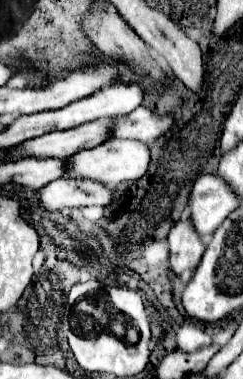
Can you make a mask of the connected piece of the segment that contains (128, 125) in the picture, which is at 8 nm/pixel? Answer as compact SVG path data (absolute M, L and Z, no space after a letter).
M139 106L127 116L117 118L117 126L109 138L121 138L121 140L139 140L139 142L151 142L157 136L165 134L173 124L171 116L155 116L145 106Z

